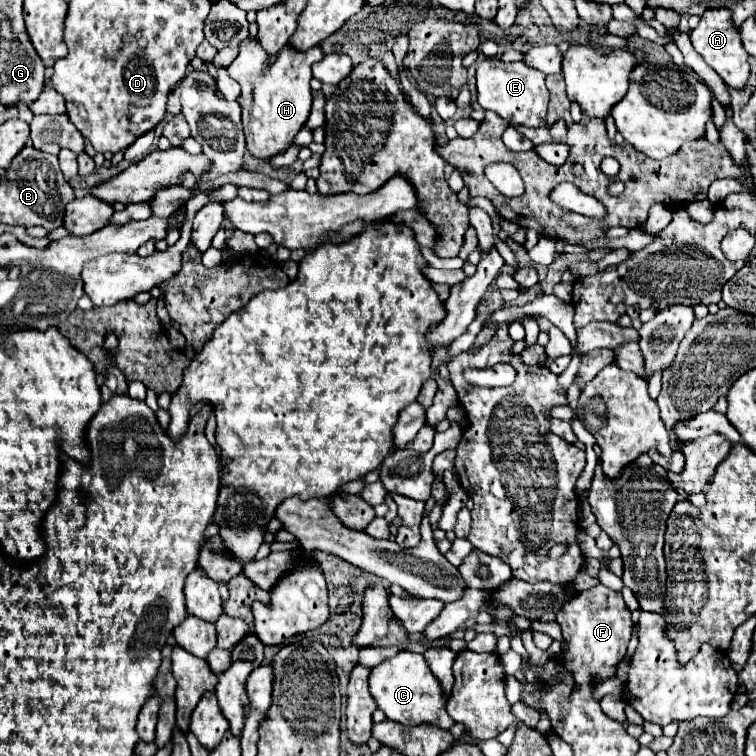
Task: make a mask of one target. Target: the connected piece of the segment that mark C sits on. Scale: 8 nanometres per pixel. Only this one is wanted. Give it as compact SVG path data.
M399 652L395 658L385 660L375 666L369 676L369 692L377 702L377 708L385 712L385 716L403 726L419 726L431 724L443 730L449 730L455 724L445 712L447 692L441 682L437 682L435 674L429 670L425 658L415 652Z

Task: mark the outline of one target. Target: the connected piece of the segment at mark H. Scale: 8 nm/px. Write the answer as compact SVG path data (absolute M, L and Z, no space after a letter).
M243 40L241 52L227 68L229 76L241 86L239 104L243 108L243 132L247 140L247 152L259 160L271 160L273 156L285 152L301 126L307 122L311 112L311 66L323 58L319 46L297 52L285 46L279 52L275 64L267 64L267 54L257 40Z

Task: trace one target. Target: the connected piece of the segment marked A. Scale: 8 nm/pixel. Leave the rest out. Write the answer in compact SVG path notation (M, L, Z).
M721 8L721 10L707 10L701 16L697 28L693 28L689 32L689 38L691 38L693 48L723 78L723 82L729 88L735 88L735 90L743 90L745 88L745 84L749 80L749 62L747 62L749 54L741 46L741 36L739 36L739 30L731 22L731 12L729 10L725 10L725 8Z

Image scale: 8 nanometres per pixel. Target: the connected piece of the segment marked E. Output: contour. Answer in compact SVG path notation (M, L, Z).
M487 58L477 62L477 92L483 110L493 110L497 116L505 118L511 126L545 126L545 112L549 102L549 92L545 88L545 74L529 68L523 62L505 64L499 58Z

